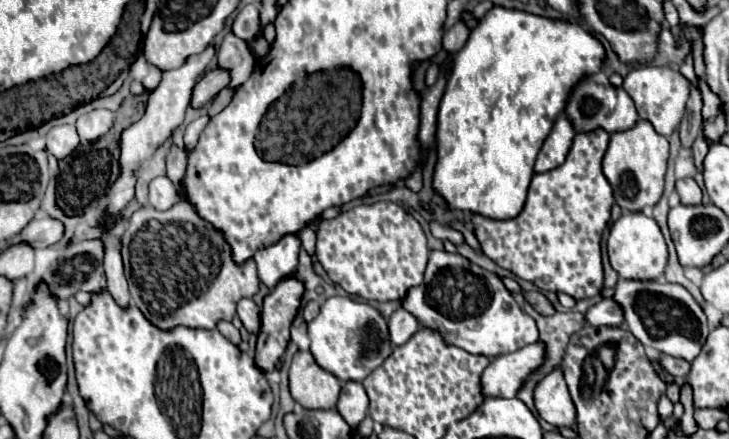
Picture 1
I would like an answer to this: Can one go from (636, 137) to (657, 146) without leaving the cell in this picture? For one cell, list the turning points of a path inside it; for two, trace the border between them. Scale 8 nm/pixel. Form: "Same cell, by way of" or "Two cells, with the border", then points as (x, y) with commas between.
Same cell, by way of (646, 133)

